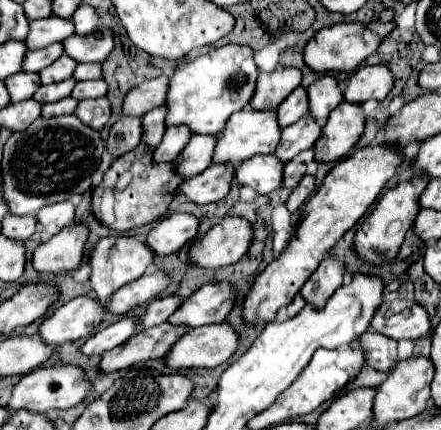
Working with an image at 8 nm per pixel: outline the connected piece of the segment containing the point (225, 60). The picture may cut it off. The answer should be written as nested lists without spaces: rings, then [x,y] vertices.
[[[224,44],[178,68],[168,86],[168,116],[166,124],[186,124],[194,134],[220,134],[228,118],[242,110],[256,92],[258,66],[252,48],[238,44]]]

